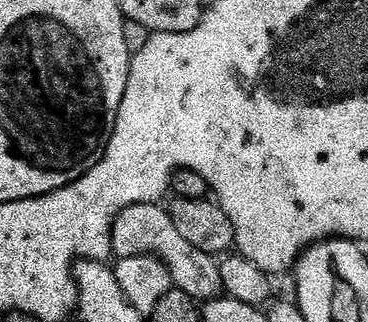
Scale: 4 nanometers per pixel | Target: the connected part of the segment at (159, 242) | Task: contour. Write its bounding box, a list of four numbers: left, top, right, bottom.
[112,204,223,301]

